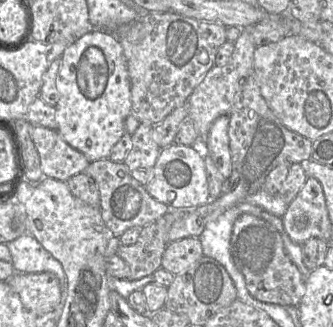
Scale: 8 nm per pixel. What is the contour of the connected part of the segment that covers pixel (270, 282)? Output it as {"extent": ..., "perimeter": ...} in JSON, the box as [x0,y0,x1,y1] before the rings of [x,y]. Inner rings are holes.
{"extent":[230,213,306,307],"perimeter":[[[249,213],[240,215],[233,225],[230,254],[253,298],[264,303],[298,307],[305,293],[306,276],[293,263],[281,234],[271,224]]]}

